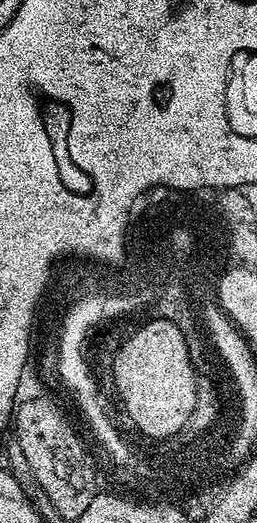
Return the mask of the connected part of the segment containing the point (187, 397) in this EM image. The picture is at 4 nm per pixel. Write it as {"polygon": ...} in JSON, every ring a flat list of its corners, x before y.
{"polygon":[[154,322,149,328,135,330,124,337,121,349,113,360,113,384,121,395,121,404,125,407,127,415,133,419,136,431,140,435,147,432,153,436,165,436,165,433,174,432,185,423,184,415,190,413,193,408,194,395,193,377,188,377,189,364,192,358,187,354,182,338,177,334,172,324,158,324]]}

